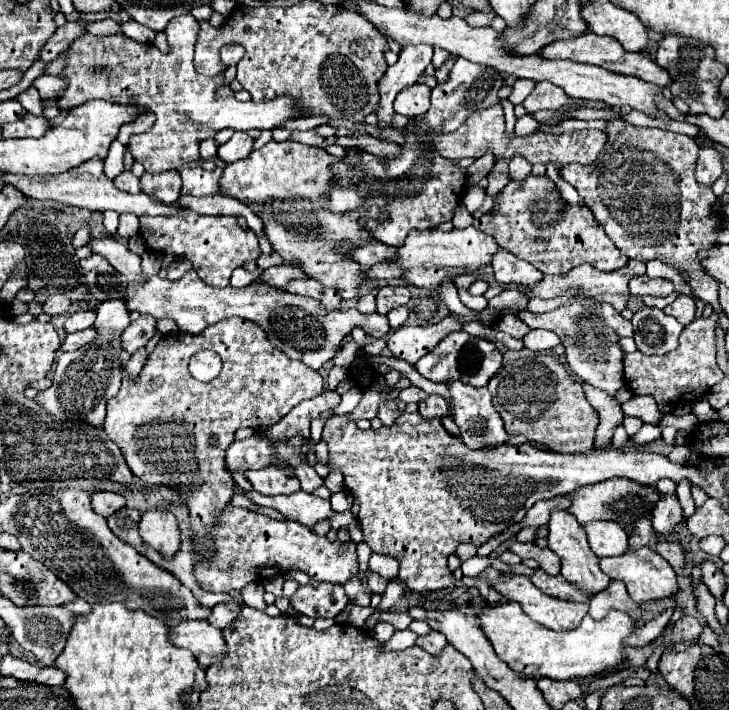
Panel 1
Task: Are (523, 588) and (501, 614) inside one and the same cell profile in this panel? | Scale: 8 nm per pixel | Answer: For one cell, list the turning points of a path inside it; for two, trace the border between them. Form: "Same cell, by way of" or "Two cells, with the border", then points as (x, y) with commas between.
Two cells, with the border (509, 601), (519, 603), (523, 611), (531, 619), (555, 631), (566, 631), (578, 627), (583, 617), (588, 614)

